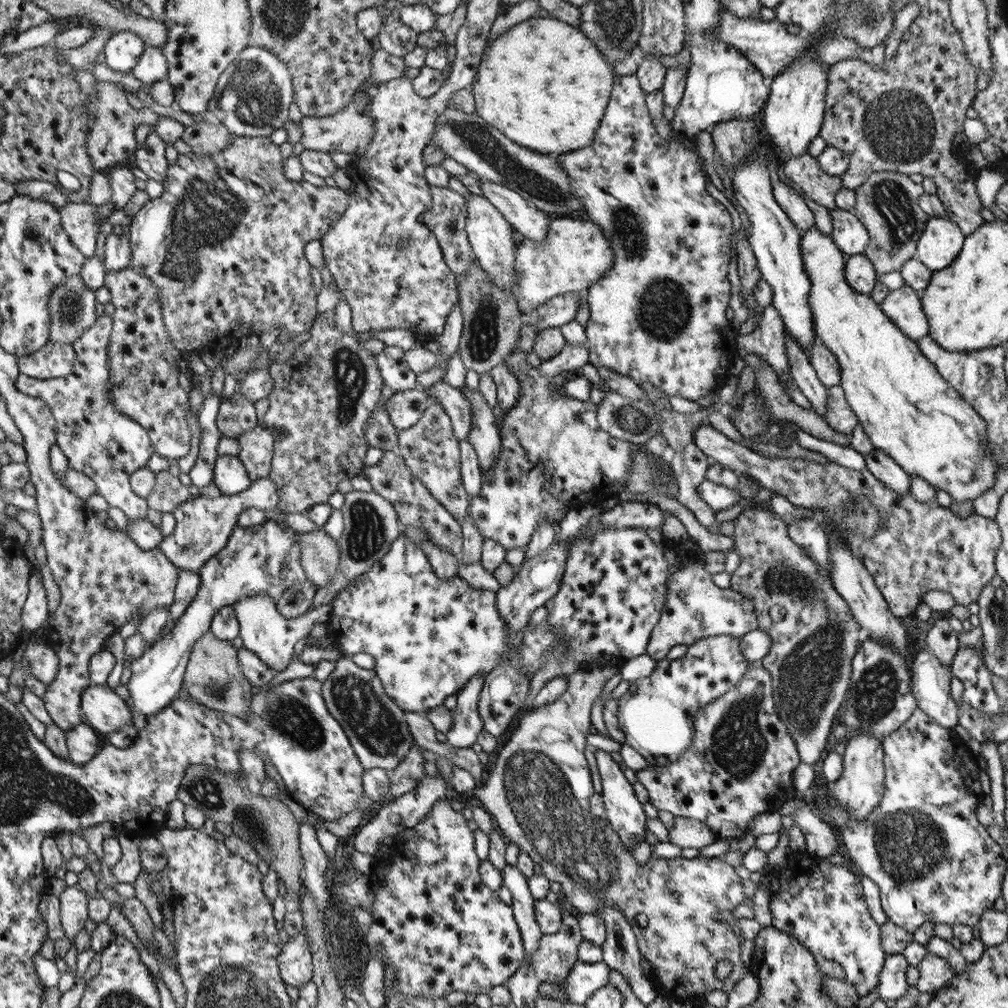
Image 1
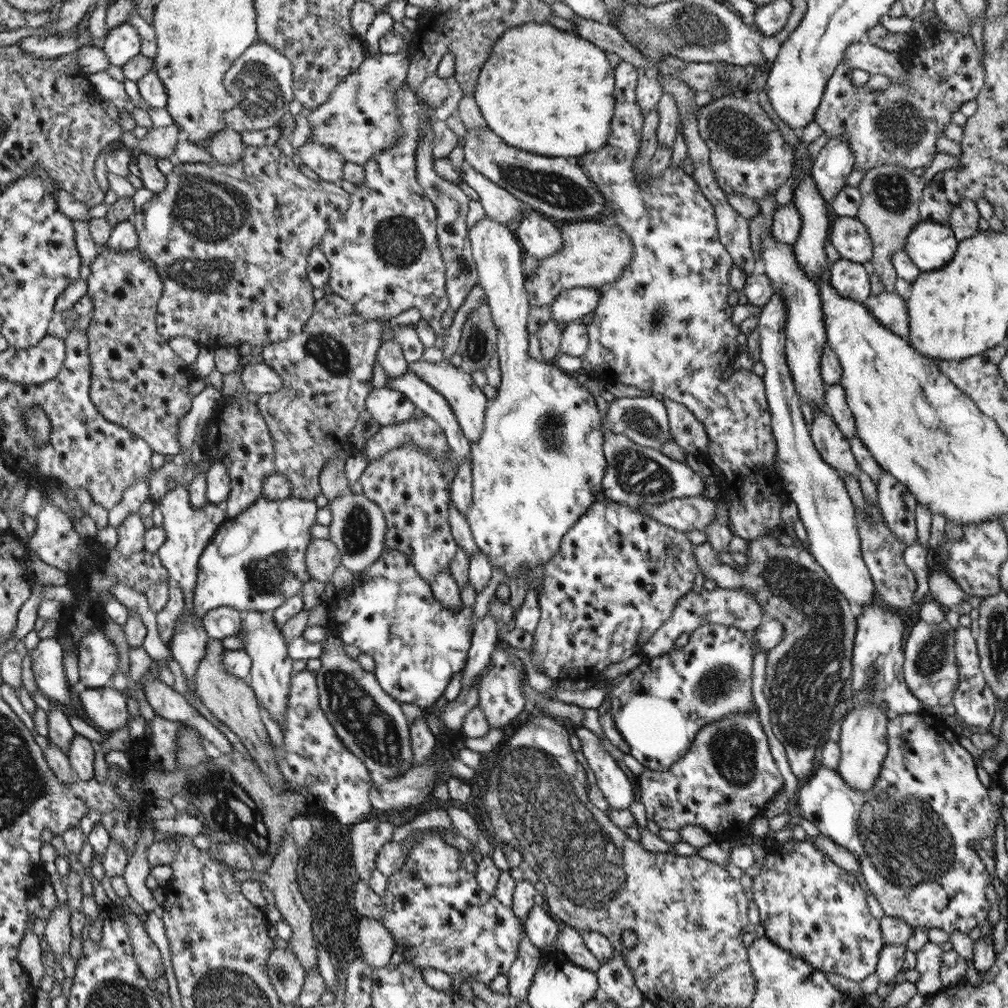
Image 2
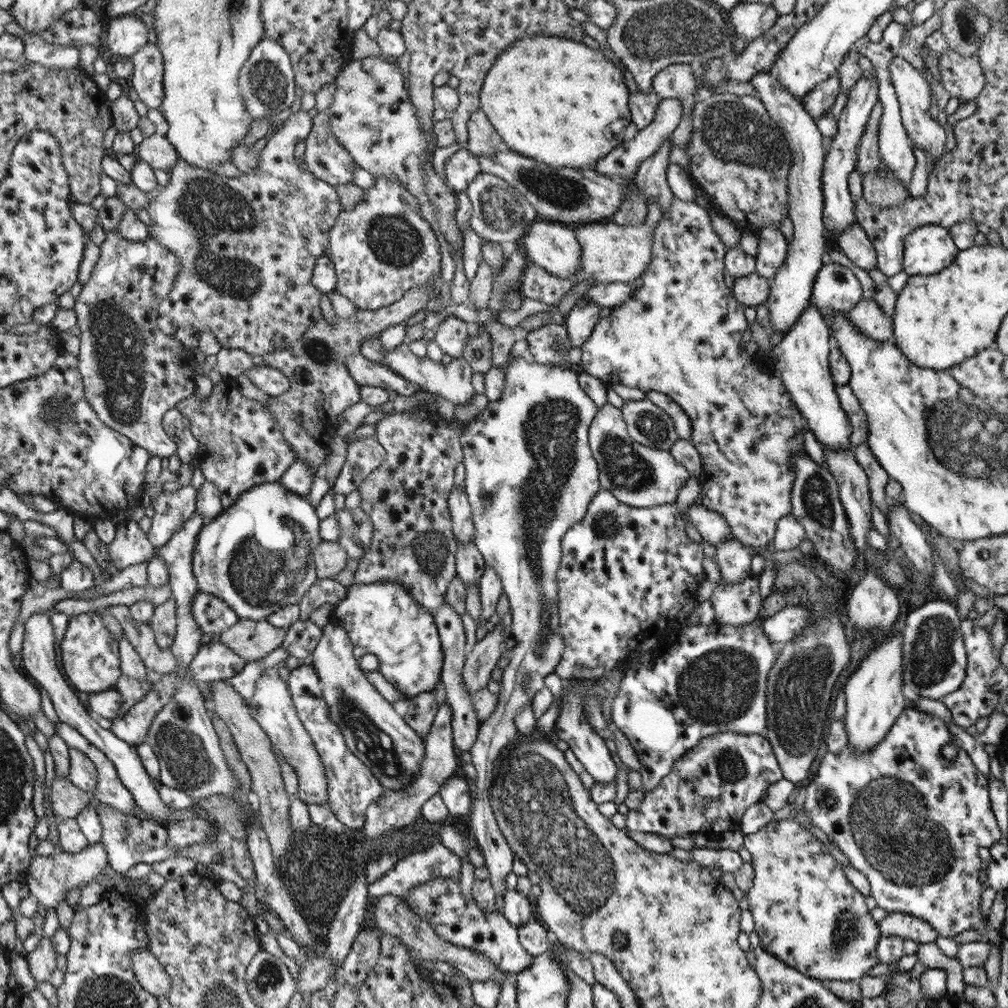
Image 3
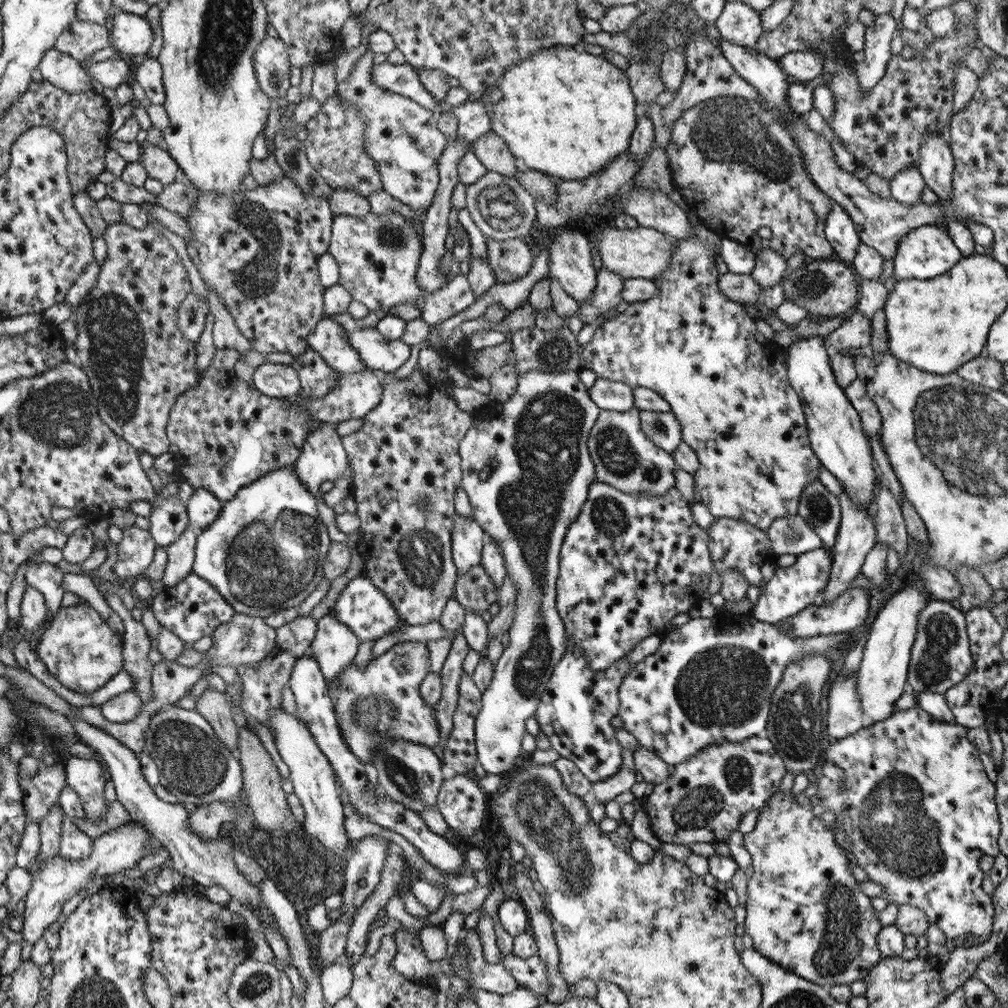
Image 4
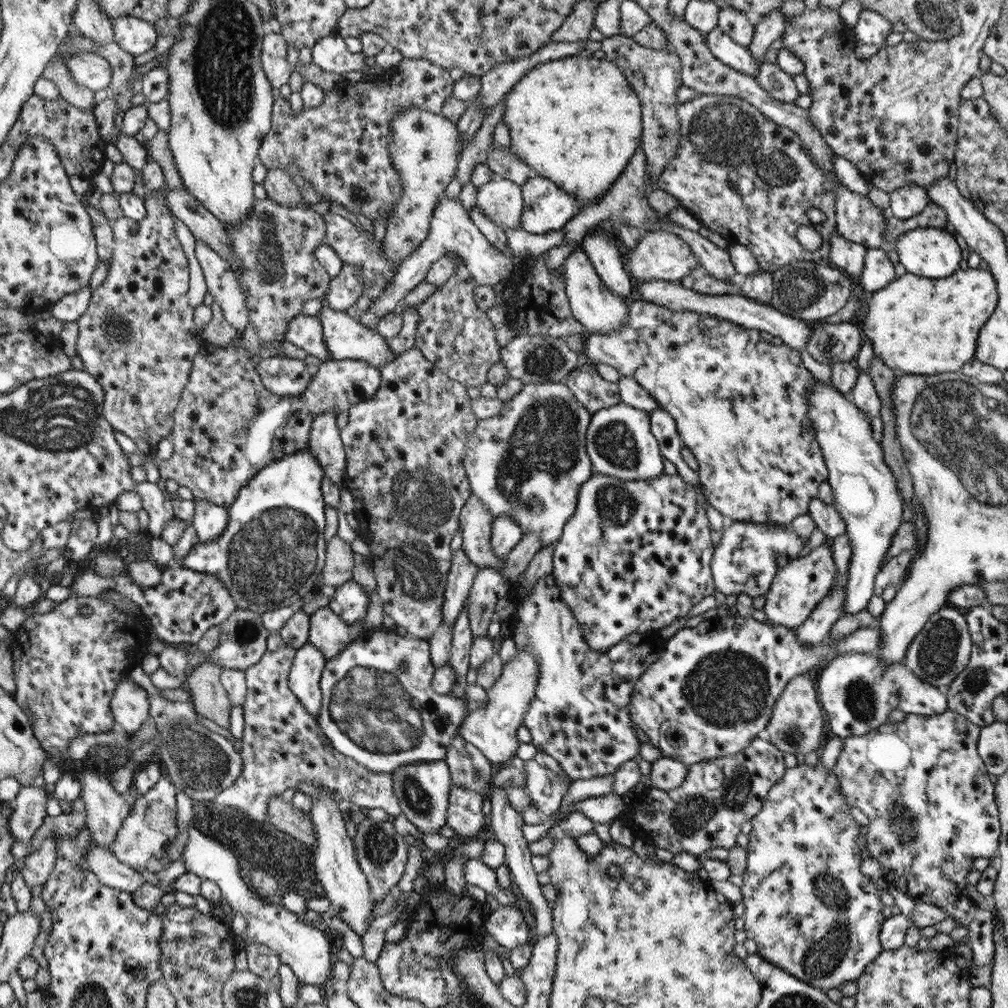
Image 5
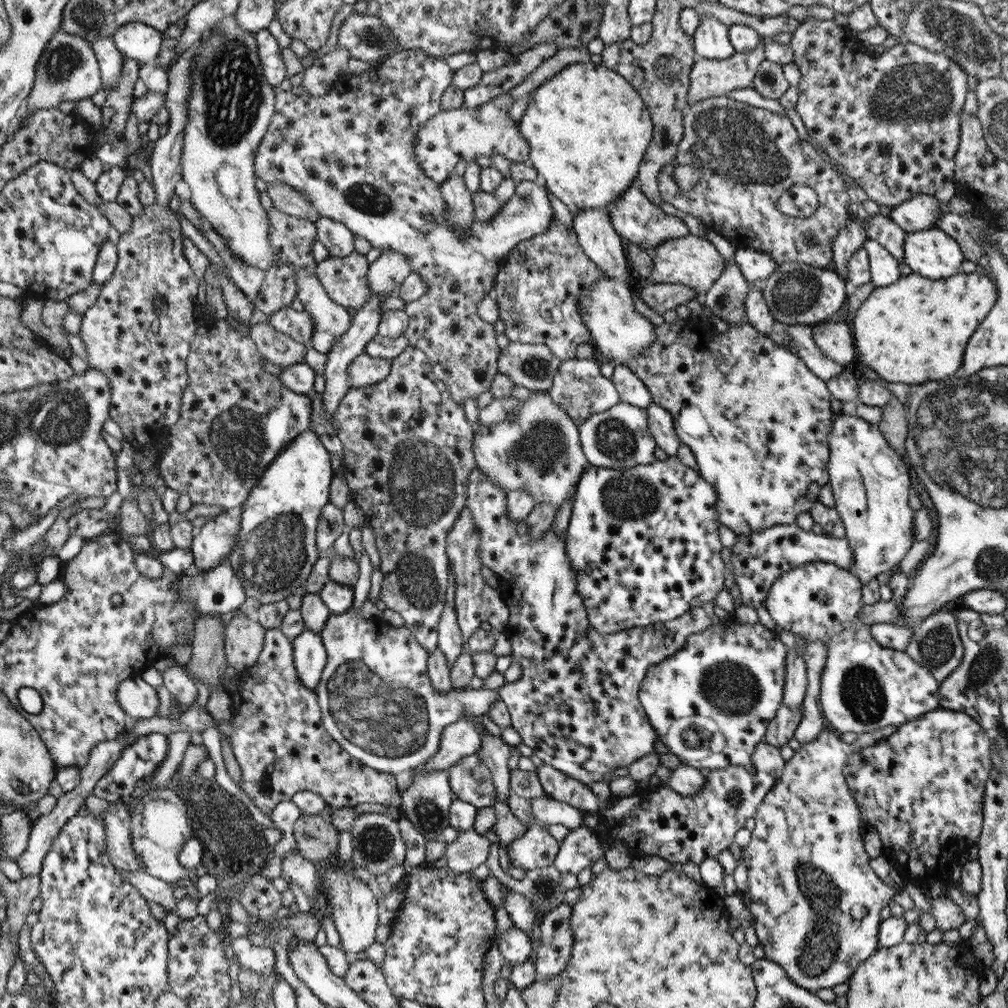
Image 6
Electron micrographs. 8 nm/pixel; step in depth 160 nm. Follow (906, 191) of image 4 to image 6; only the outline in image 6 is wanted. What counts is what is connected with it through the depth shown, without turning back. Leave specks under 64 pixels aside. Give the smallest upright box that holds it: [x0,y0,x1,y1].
[889,194,947,234]

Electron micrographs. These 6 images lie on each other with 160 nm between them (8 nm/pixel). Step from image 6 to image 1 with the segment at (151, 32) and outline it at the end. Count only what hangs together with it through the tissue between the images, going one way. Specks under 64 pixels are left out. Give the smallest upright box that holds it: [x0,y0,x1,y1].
[103,31,146,72]

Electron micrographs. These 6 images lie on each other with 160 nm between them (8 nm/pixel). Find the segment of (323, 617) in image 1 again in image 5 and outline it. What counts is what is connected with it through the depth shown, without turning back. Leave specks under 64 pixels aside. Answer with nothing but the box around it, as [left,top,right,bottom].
[310,788,374,937]

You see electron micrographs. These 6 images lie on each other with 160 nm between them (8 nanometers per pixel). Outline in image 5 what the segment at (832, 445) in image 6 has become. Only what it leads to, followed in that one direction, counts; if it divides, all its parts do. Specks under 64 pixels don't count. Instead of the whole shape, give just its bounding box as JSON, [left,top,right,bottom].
[808,376,903,614]

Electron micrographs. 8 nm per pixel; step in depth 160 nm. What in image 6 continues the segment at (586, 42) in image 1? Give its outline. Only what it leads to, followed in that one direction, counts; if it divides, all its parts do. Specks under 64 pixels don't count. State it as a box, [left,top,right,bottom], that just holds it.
[517,60,655,215]

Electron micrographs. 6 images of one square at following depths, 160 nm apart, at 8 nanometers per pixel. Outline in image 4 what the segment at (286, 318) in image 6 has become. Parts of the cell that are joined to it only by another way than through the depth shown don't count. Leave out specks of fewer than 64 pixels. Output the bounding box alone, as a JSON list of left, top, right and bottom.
[308,315,368,374]

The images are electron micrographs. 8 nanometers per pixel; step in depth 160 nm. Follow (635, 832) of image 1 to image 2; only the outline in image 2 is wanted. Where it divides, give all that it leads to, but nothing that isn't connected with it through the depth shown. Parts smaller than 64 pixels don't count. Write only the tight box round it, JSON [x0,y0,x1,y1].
[579,736,634,810]

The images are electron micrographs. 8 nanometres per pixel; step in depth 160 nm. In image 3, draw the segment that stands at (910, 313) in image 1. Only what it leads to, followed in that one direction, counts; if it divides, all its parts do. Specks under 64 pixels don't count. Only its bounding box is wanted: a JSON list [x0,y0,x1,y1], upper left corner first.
[847,298,894,341]

